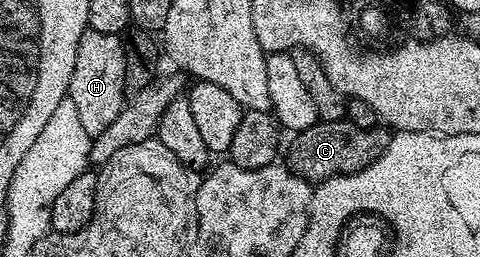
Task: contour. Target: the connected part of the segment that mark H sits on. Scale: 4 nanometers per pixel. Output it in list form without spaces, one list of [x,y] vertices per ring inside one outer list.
[[[88,27],[84,31],[84,35],[80,35],[80,43],[76,47],[76,67],[72,67],[68,99],[76,105],[80,124],[83,125],[84,131],[88,131],[91,139],[98,137],[100,131],[104,131],[115,121],[116,115],[120,115],[120,111],[125,107],[128,100],[124,87],[126,52],[122,42],[123,38],[117,33],[105,33]]]

